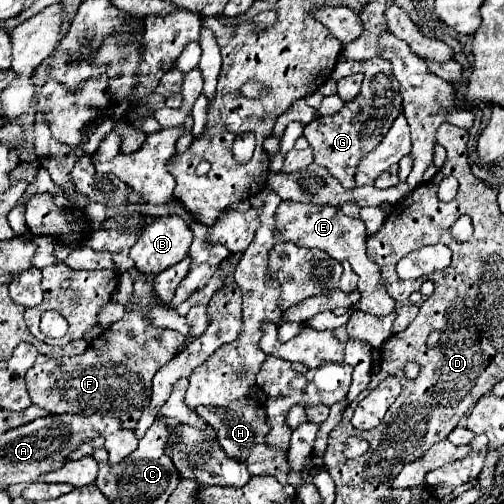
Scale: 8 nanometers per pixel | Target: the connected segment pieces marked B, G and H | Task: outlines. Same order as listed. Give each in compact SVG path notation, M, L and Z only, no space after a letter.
M177 214L159 216L143 228L131 248L131 258L141 272L159 274L181 262L191 246L193 232Z
M381 56L369 58L365 62L349 62L353 72L363 72L365 80L361 86L361 92L355 100L347 102L337 114L333 116L319 116L313 122L305 124L305 138L313 146L315 162L323 168L327 168L345 188L353 188L353 176L359 160L363 154L371 152L387 134L393 120L401 112L401 94L399 94L399 82L391 74L391 64L383 60Z
M241 398L225 408L199 406L195 410L207 424L211 424L215 428L217 442L221 444L221 448L225 450L227 456L247 464L247 470L253 476L275 476L279 480L279 484L283 484L283 486L287 484L287 476L289 476L287 454L279 448L269 448L269 444L265 440L265 436L269 432L269 424L267 424L267 414L263 412L263 404L259 404L253 398Z

